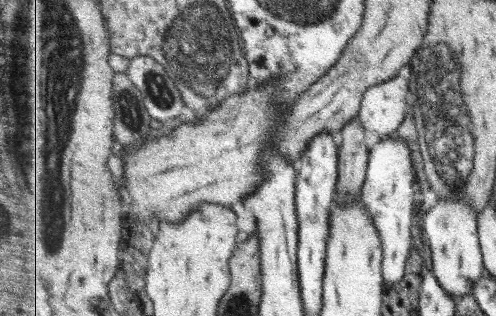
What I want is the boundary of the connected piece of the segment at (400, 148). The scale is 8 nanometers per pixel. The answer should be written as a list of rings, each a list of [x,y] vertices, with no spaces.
[[[381,138],[370,149],[366,183],[362,190],[365,209],[369,209],[377,231],[384,242],[384,277],[387,289],[404,280],[412,249],[417,242],[413,225],[413,201],[415,201],[415,175],[411,151],[405,139]]]

